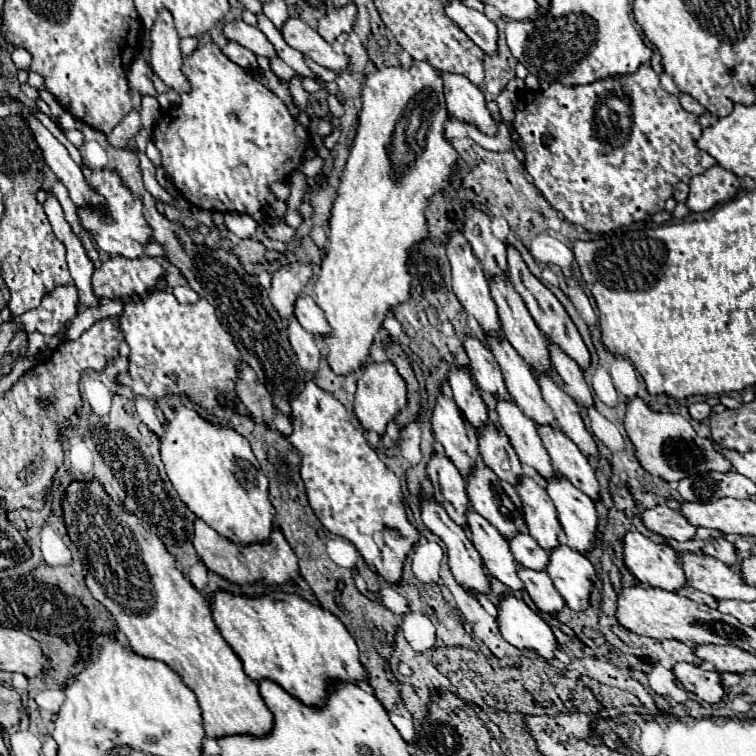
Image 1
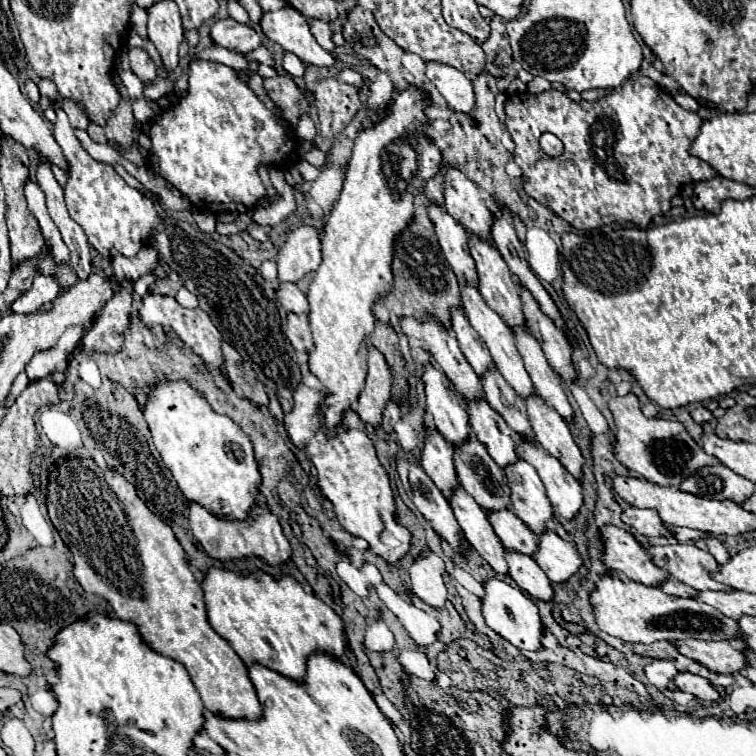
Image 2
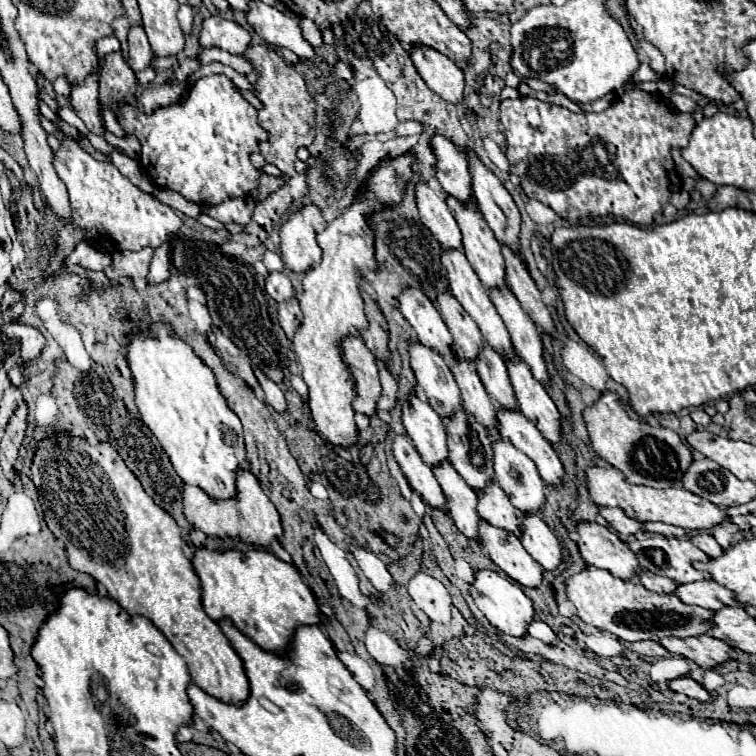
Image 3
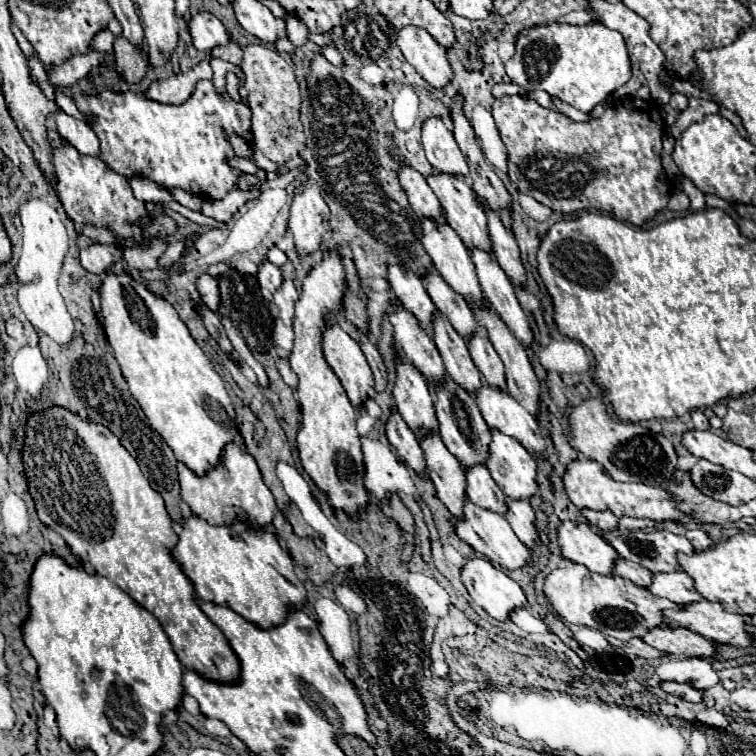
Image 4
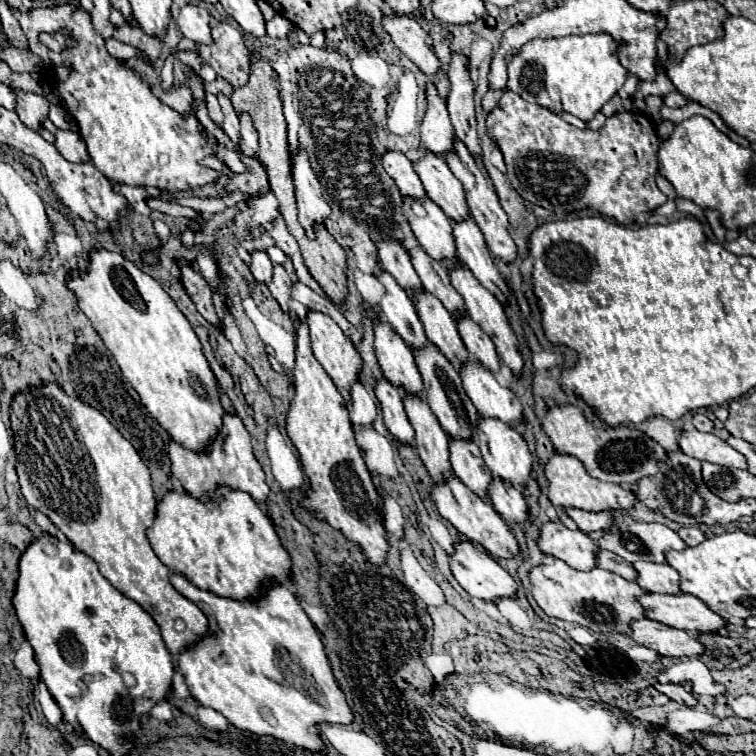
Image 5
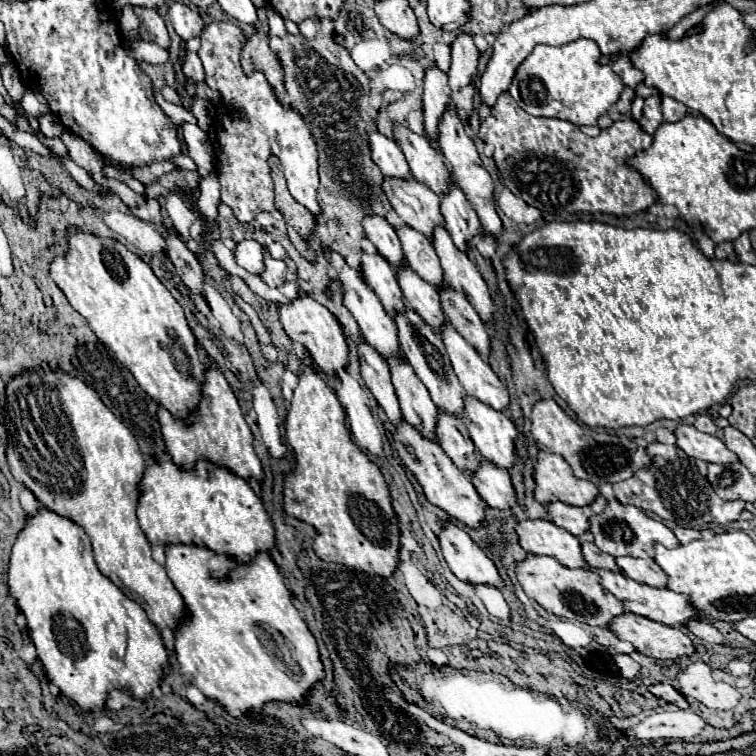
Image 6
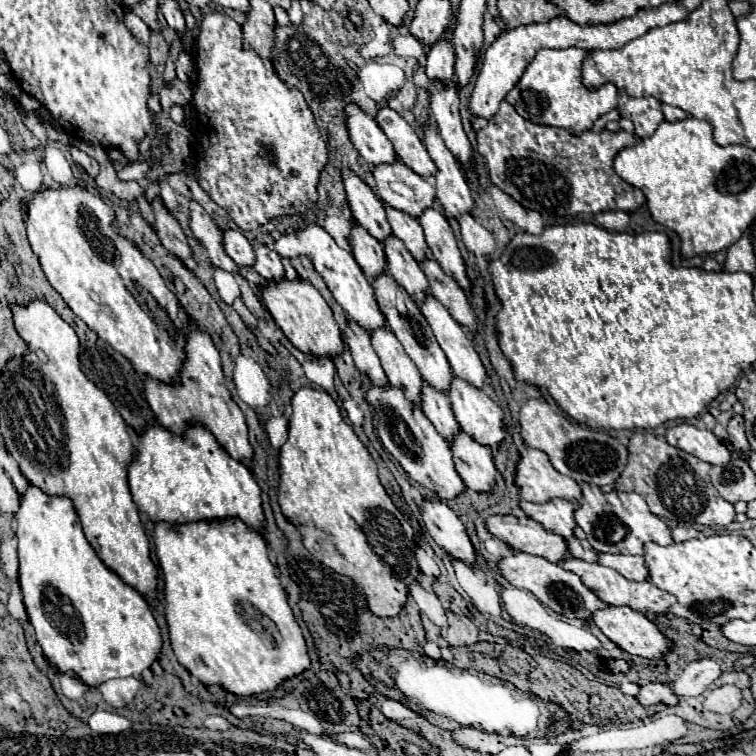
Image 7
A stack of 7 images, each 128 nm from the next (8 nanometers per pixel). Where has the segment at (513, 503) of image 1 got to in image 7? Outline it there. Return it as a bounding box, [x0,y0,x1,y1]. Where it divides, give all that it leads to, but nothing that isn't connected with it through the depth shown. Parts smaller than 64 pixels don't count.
[368,272,452,392]

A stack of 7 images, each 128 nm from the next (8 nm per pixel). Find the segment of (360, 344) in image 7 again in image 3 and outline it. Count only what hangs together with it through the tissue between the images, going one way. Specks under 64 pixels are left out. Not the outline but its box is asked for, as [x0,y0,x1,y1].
[392,434,446,508]

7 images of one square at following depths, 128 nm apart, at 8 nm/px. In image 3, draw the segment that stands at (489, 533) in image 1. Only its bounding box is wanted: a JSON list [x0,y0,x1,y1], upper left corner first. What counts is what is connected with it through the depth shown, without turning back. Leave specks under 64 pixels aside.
[432,460,480,540]

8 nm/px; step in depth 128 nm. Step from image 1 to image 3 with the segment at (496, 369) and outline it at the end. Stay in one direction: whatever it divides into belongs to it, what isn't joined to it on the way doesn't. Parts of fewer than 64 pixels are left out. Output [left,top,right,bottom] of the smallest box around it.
[434,292,482,358]

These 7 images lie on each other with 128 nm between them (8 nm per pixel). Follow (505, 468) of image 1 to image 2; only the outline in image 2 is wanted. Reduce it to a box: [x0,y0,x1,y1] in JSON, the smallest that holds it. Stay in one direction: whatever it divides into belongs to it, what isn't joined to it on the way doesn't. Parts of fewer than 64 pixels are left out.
[468,396,516,466]

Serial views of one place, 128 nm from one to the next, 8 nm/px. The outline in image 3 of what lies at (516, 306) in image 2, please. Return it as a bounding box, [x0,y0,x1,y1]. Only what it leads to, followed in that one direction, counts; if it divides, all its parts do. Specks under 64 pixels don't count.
[446,196,504,288]

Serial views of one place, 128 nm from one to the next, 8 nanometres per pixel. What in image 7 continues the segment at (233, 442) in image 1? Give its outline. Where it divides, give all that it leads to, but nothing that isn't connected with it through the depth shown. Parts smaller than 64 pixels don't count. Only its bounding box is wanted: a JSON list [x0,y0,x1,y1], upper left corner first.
[24,186,186,382]

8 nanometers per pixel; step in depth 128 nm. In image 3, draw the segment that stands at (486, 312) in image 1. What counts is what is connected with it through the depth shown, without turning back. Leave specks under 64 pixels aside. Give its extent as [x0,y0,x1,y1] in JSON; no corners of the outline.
[416,182,462,248]

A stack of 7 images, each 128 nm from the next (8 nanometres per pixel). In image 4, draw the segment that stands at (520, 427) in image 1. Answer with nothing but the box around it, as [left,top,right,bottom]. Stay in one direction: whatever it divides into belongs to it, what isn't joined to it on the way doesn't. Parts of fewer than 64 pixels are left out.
[468,334,506,390]

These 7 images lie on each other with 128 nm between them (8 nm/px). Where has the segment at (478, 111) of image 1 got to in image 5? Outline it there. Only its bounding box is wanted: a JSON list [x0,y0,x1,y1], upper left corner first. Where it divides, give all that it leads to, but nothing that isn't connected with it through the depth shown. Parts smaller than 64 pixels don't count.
[382,14,440,74]

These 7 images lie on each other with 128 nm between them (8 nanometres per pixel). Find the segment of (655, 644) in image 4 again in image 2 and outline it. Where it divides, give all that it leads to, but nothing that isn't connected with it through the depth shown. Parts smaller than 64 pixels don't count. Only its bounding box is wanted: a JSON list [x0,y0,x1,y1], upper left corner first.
[674,638,746,674]

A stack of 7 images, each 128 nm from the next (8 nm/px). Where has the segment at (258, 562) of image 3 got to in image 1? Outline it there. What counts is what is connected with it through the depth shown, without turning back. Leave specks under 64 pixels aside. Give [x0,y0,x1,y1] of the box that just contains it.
[210,588,366,706]

